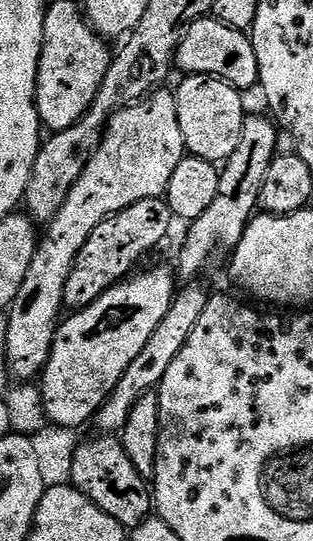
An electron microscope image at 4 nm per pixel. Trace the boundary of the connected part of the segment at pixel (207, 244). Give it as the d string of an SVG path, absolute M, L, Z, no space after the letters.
M244 118L241 141L237 141L237 149L225 160L219 172L217 197L213 197L213 205L209 205L209 209L205 209L201 217L190 220L188 227L191 228L187 231L187 240L179 251L177 275L180 280L198 280L195 278L218 255L230 256L241 241L247 224L256 214L261 197L261 185L265 185L265 173L269 173L269 165L275 160L275 146L279 143L280 135L276 124L270 118L267 119Z

